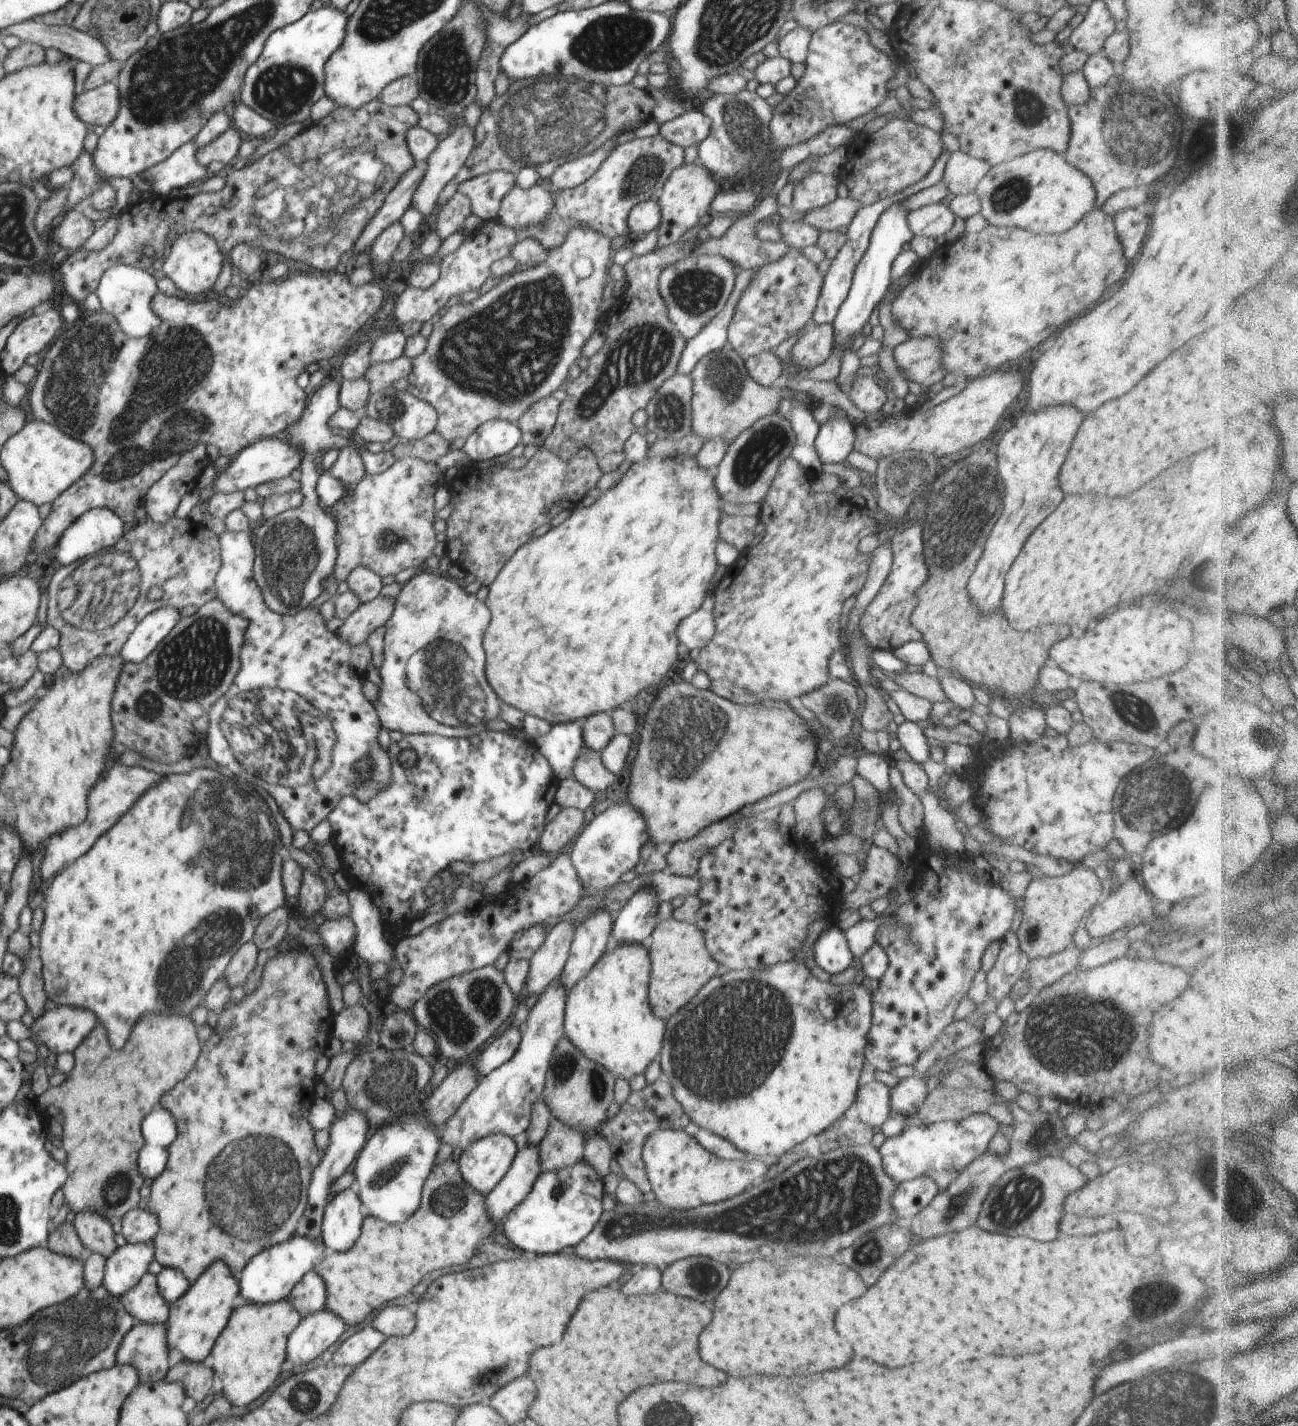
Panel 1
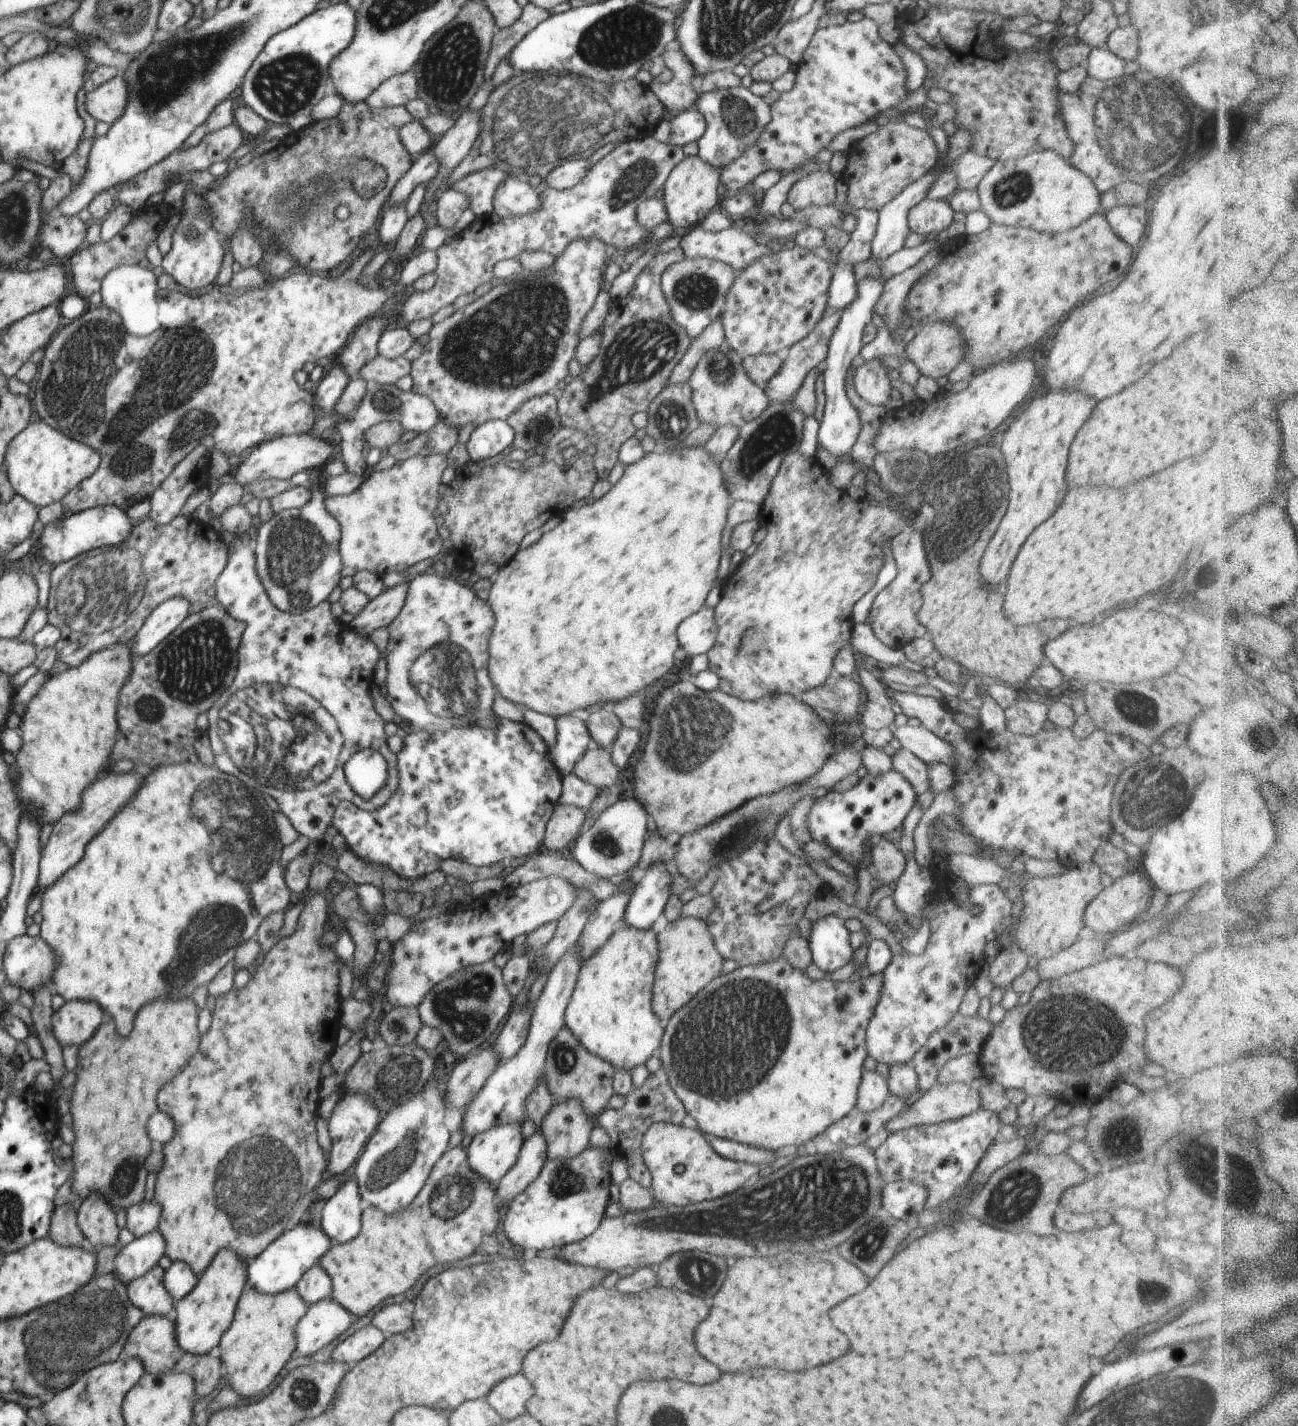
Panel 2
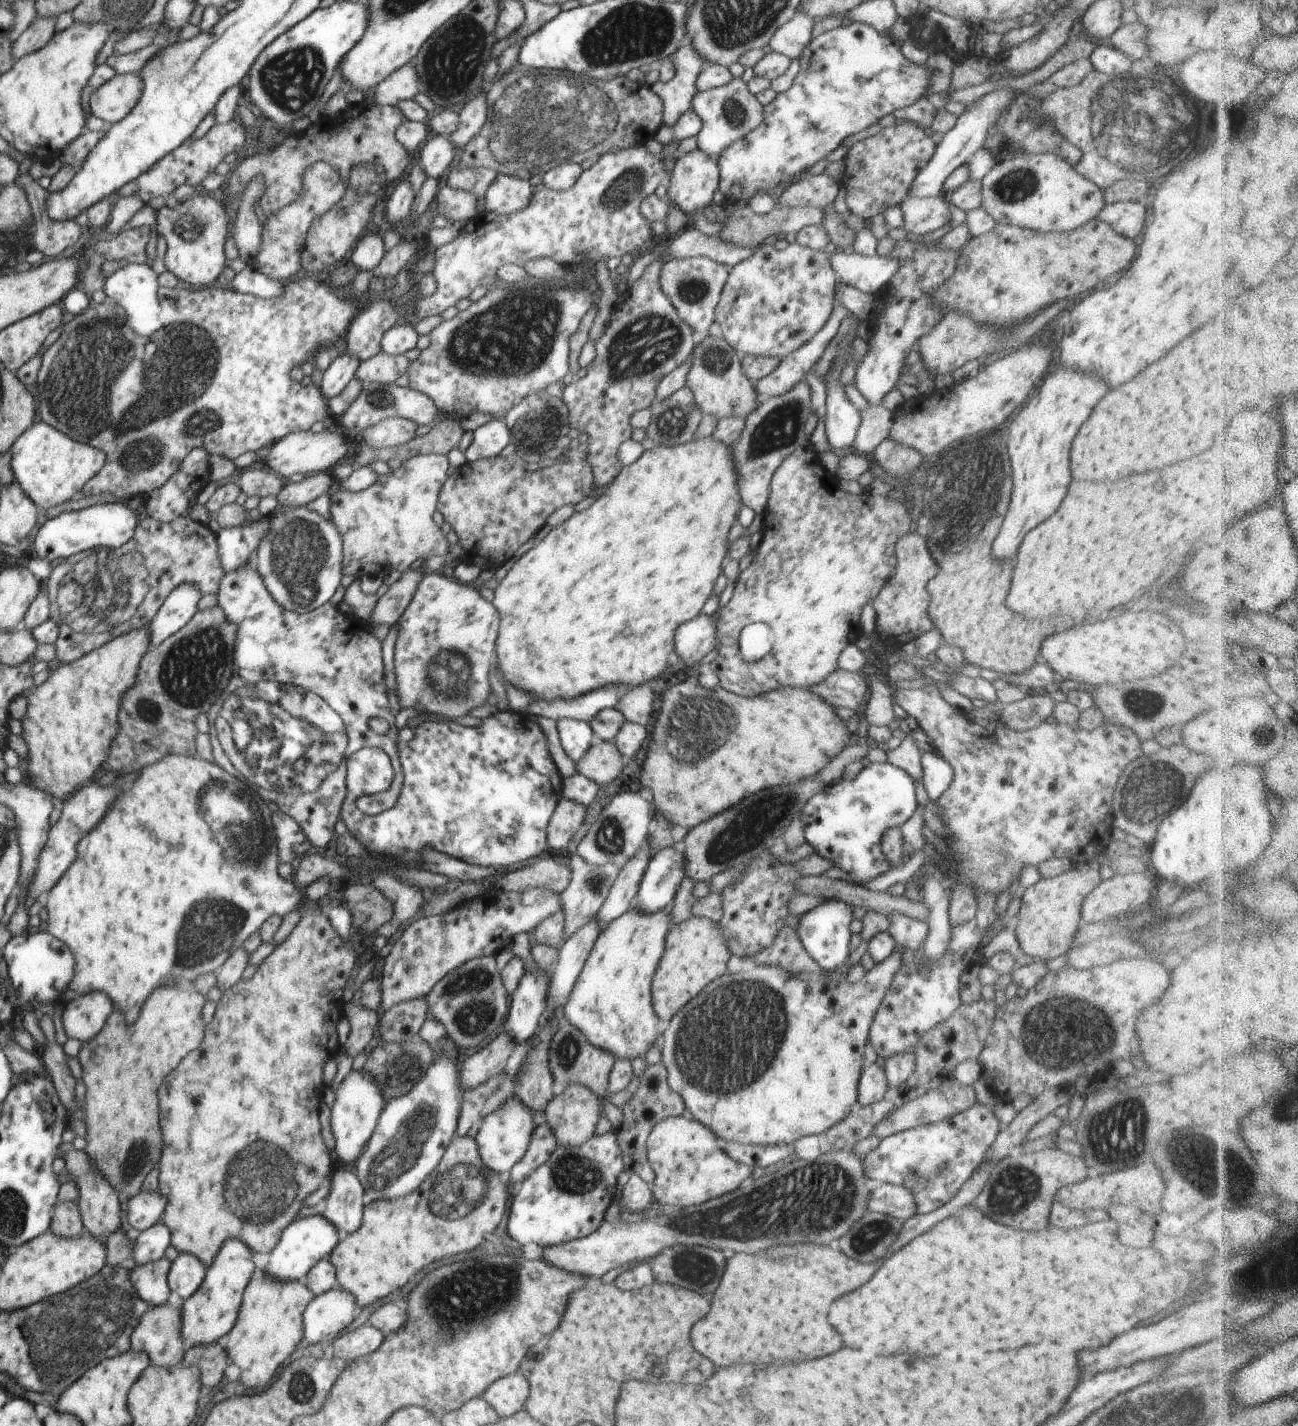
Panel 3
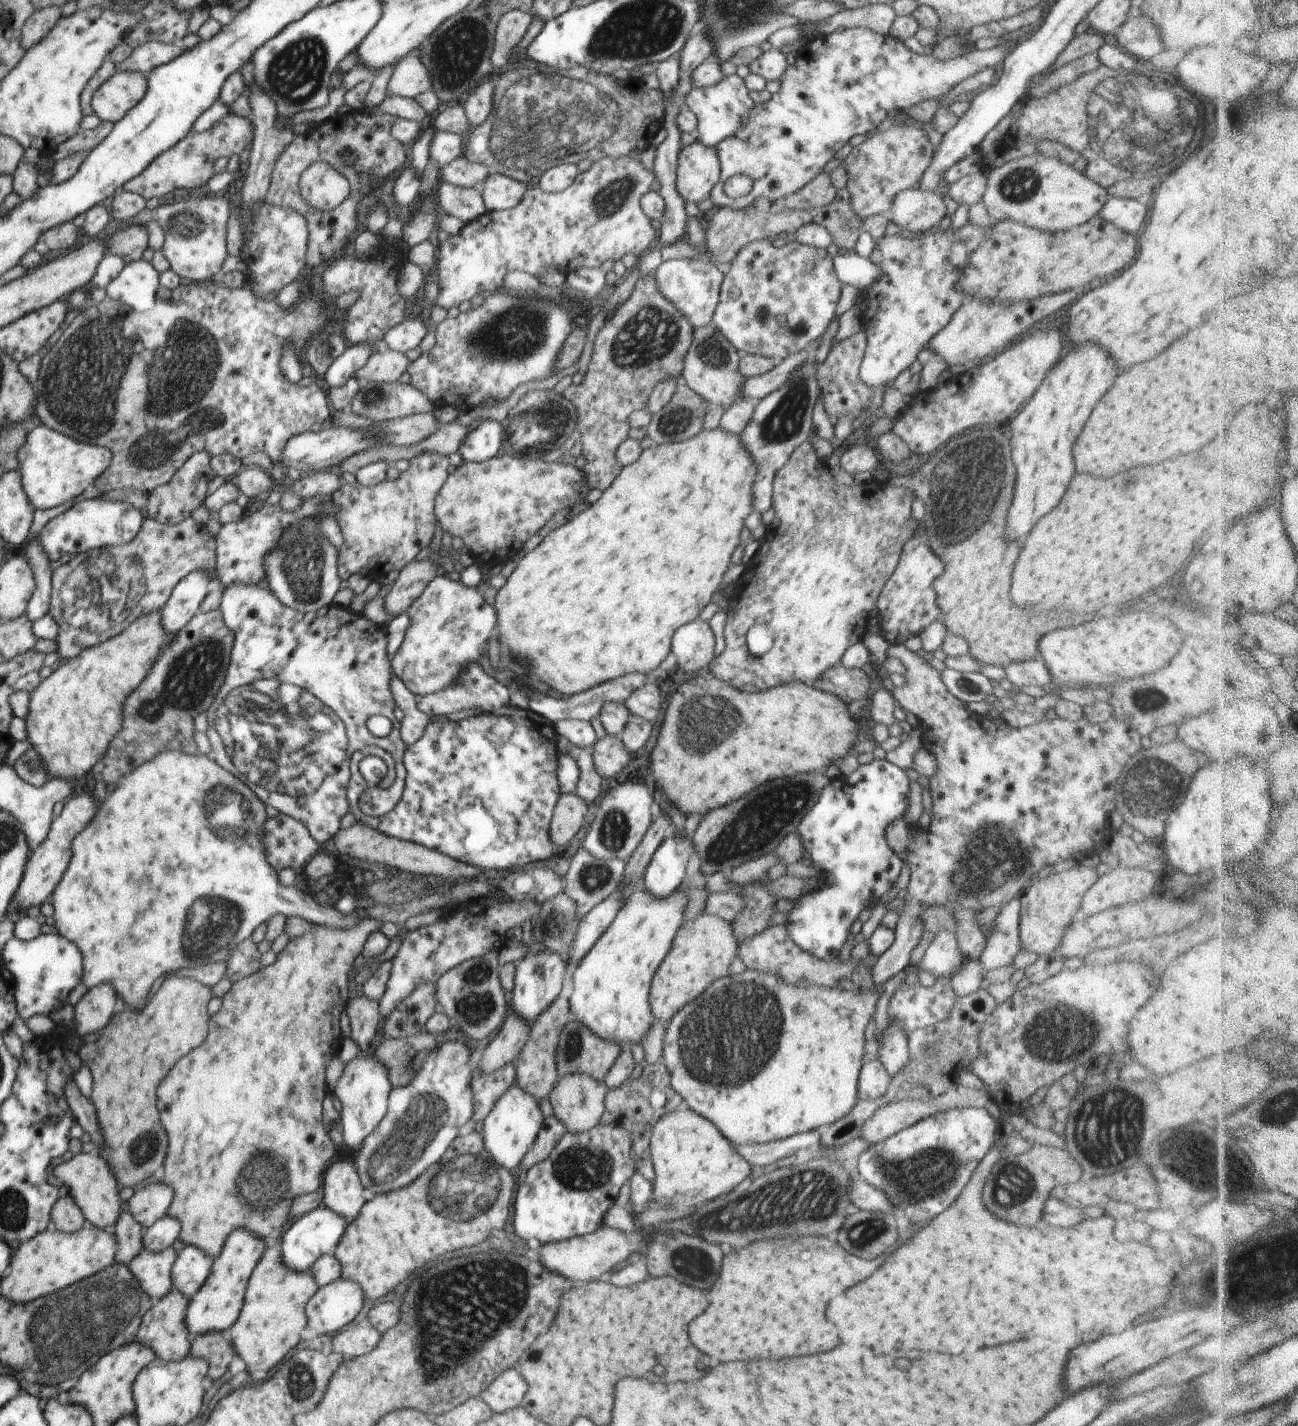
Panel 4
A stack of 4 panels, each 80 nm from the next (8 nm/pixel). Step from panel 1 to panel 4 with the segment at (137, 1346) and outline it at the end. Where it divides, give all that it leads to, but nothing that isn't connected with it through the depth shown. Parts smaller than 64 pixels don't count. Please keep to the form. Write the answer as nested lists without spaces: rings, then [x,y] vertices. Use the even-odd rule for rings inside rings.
[[[170,1291],[160,1300],[153,1301],[153,1305],[146,1311],[141,1320],[137,1340],[153,1348],[158,1358],[165,1361],[182,1360],[191,1352],[192,1339],[190,1331],[185,1323],[186,1309],[188,1308],[189,1296],[183,1292]]]

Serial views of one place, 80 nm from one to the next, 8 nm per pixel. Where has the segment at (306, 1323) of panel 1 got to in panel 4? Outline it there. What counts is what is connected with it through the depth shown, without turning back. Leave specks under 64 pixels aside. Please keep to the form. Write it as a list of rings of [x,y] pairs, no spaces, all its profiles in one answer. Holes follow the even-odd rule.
[[[340,1277],[330,1284],[318,1287],[307,1302],[306,1336],[314,1341],[321,1335],[342,1330],[360,1314],[365,1294],[357,1282]]]

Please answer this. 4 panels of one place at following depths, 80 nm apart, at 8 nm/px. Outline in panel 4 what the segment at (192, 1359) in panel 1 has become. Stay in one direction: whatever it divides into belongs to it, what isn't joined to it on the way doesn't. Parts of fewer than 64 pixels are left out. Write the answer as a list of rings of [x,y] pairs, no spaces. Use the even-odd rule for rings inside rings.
[[[237,1228],[228,1235],[220,1254],[214,1259],[206,1282],[189,1300],[185,1323],[190,1339],[212,1331],[228,1332],[241,1313],[249,1278],[267,1247],[264,1239],[253,1235],[247,1228]]]

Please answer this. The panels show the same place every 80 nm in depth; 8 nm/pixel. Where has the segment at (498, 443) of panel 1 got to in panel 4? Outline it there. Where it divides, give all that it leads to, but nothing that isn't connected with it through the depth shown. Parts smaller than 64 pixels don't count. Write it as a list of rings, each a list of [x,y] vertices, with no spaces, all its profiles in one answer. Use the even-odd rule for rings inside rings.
[[[494,419],[484,420],[477,428],[468,431],[459,451],[464,461],[481,463],[496,457],[503,440],[503,428]]]

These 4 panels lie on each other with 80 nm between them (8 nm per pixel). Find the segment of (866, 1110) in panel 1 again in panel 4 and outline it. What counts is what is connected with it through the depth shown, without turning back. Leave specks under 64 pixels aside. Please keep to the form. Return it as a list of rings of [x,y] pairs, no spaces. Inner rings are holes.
[[[866,1058],[859,1072],[858,1098],[866,1100],[882,1096],[890,1084],[890,1080],[891,1074],[880,1060]]]

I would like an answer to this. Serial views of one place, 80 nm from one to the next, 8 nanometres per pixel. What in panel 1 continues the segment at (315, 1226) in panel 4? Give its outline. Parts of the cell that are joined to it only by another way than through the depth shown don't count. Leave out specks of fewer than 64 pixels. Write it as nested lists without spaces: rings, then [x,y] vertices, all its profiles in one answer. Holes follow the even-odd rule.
[[[294,1233],[287,1241],[259,1252],[239,1274],[240,1300],[249,1303],[271,1303],[288,1298],[300,1279],[311,1271],[322,1256],[325,1244],[321,1238],[311,1239]]]

